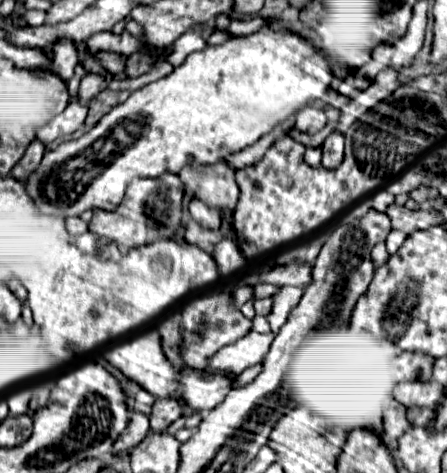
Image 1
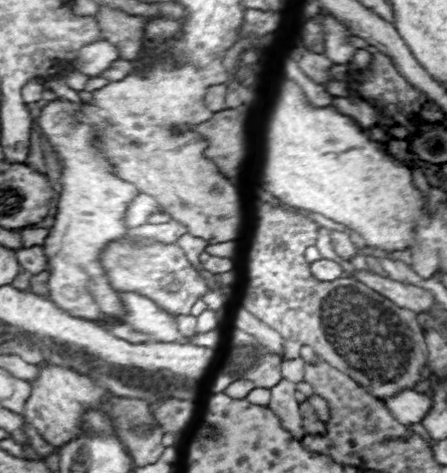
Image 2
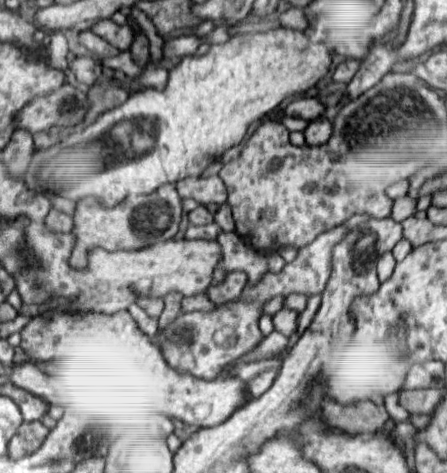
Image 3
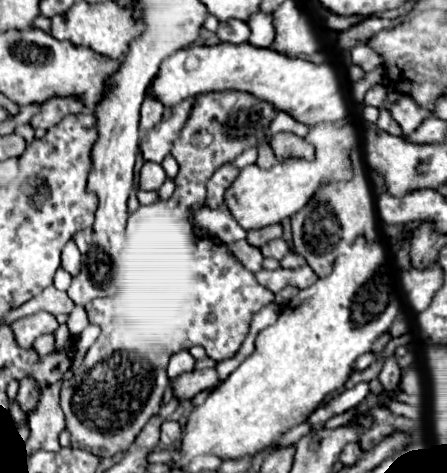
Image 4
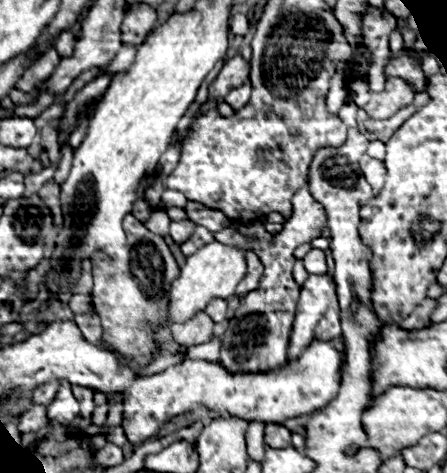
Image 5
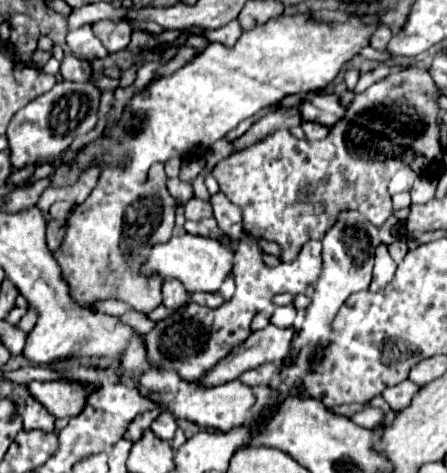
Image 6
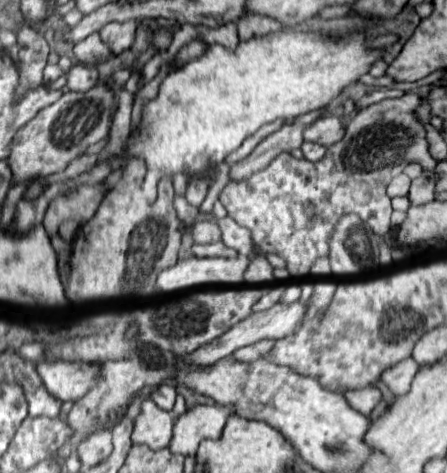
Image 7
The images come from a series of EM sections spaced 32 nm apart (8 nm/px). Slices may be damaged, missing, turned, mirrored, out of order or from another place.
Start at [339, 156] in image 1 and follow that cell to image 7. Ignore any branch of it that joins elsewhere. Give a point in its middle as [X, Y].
[314, 152]

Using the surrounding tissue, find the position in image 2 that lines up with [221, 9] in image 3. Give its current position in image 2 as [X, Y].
[422, 135]

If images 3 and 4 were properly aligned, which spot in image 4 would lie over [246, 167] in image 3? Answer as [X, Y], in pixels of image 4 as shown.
[240, 310]

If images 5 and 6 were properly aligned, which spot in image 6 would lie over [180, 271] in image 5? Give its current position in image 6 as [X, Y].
[169, 238]

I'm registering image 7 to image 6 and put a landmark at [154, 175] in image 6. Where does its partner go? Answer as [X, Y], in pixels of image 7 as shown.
[163, 194]

